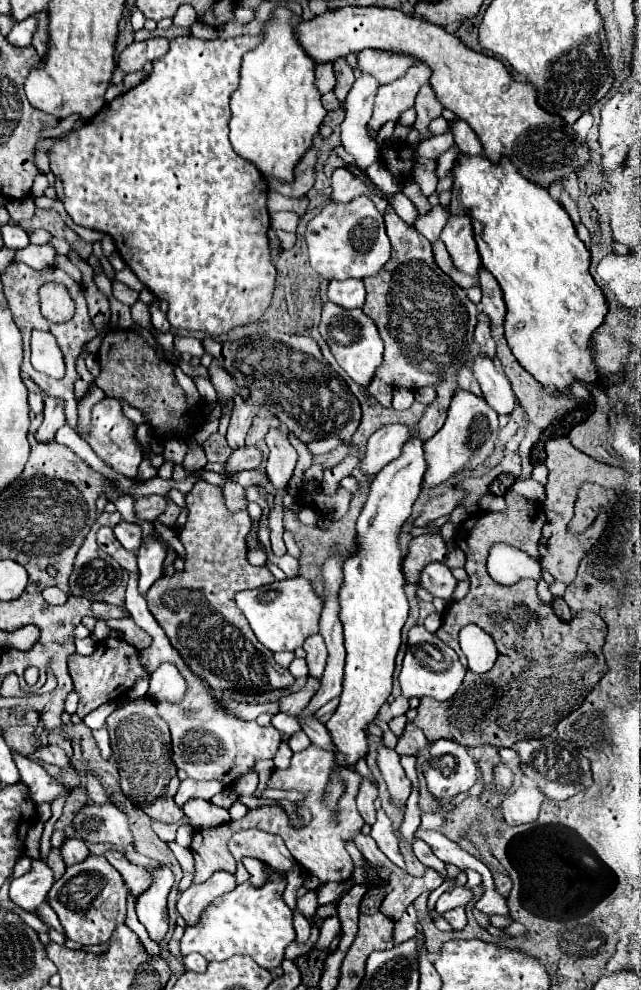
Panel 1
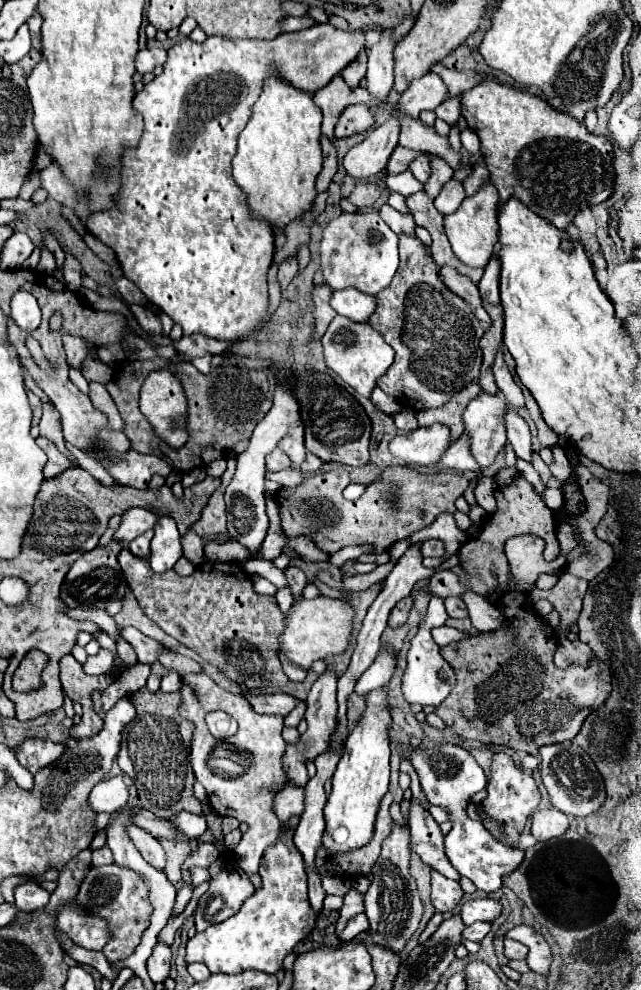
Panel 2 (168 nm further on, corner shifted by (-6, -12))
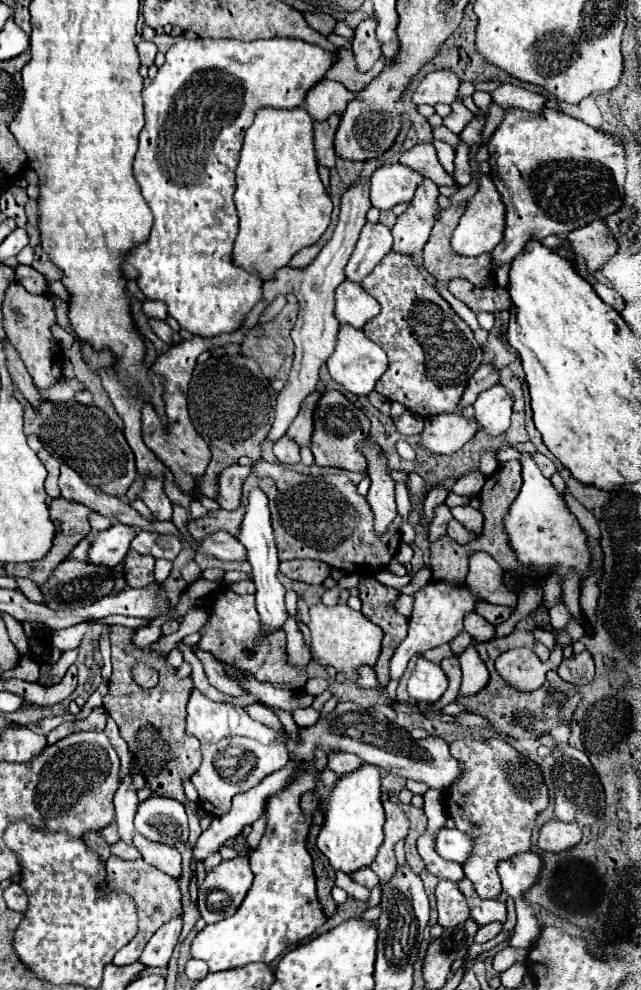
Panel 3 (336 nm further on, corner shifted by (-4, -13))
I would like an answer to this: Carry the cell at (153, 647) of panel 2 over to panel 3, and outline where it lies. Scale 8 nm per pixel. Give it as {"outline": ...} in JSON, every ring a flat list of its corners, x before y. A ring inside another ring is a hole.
{"outline":[[323,678,309,679,304,688,302,689,307,694,314,697,322,694,329,687,329,681]]}

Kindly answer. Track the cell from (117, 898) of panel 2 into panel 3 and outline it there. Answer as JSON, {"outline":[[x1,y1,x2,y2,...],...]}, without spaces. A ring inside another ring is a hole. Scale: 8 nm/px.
{"outline":[[110,856,106,860,106,872,108,872,108,888,112,890,120,890,120,892,128,892,136,904,138,904,138,916,140,916,140,930,136,934,136,938,122,948,120,952,116,952,114,956,114,964,118,966,126,966,132,964,140,958,140,952,144,950,144,946,148,944,148,940,154,936,154,932,166,924,166,920,172,918,182,918,182,892,178,886,178,880,170,878,168,874,152,868,146,862,128,862,128,860,120,860,118,856]]}

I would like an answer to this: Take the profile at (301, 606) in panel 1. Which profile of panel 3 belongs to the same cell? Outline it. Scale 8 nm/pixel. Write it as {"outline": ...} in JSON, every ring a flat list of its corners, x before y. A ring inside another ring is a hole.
{"outline":[[318,604,310,608,308,628,312,634,312,658,322,666,334,666,336,672,342,672,352,682,358,680,356,670,360,666,374,666,380,656,384,634,362,612,356,612,346,604,336,604,332,608]]}

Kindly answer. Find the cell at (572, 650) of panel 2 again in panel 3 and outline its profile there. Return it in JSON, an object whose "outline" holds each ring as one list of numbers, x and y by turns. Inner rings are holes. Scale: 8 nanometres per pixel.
{"outline":[[582,652,578,656,564,660,562,666,558,668,558,674,564,682,570,682,580,688,594,680,594,660,588,652]]}

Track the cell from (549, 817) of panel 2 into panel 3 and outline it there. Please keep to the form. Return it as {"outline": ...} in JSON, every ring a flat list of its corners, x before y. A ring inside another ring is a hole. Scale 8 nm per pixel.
{"outline":[[552,820,542,826,538,836,538,848,546,852,564,852,574,848,582,838,582,830,578,824,566,824,560,820]]}

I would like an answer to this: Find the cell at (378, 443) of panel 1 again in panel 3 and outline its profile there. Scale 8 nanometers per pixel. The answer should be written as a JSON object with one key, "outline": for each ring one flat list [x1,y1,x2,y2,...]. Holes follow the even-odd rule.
{"outline":[[458,412,436,414,426,420,422,444,436,454,452,454,460,450,478,432,476,418,464,418]]}

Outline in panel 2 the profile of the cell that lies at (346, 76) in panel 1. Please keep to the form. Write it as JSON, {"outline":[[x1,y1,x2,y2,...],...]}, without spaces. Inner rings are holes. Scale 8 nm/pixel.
{"outline":[[362,51,356,61,352,61,342,73,342,79,348,83,348,87,358,87,360,79,366,75,366,53]]}

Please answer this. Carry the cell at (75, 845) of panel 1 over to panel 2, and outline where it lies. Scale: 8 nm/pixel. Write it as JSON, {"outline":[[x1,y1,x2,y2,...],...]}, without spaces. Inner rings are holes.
{"outline":[[100,847,100,849,92,851,92,867,98,867,98,865,110,865,110,863,112,863,112,853,110,853,110,849]]}

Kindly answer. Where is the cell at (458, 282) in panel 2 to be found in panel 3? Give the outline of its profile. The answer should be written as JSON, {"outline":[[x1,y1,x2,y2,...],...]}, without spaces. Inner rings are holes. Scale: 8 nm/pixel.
{"outline":[[452,280,448,286,450,292,474,314,510,310,512,306,512,298,508,296,506,288,476,288,468,280]]}

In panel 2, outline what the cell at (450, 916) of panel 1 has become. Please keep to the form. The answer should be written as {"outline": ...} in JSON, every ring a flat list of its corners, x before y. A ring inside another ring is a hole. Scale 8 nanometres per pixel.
{"outline":[[472,923,462,931,462,939,470,939,470,941,482,941,486,937,486,933,490,931,490,923]]}

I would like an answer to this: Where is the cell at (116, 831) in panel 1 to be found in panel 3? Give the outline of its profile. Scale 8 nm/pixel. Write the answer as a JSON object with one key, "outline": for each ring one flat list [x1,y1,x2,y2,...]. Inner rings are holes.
{"outline":[[140,834,134,836,134,846,140,848,140,854,148,864,166,872,172,878,180,878,182,858,180,858,180,852,174,846,152,844,152,840,144,840,144,836,140,836]]}

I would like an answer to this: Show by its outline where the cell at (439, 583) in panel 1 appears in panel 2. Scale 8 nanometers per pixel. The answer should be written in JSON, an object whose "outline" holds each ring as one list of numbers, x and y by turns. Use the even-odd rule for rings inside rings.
{"outline":[[446,597,444,607,446,607,450,617,466,617,468,615,466,605,464,605,464,601,460,597]]}

